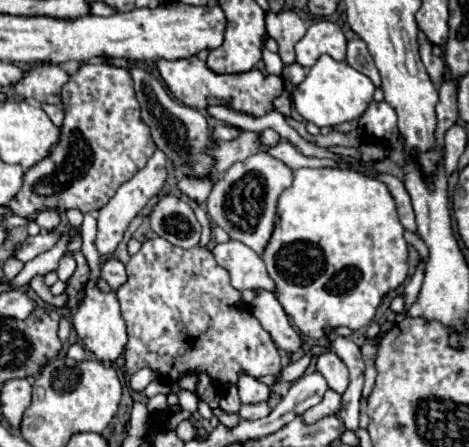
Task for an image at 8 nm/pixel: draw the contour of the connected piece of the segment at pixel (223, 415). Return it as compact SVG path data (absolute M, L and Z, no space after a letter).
M214 408L212 412L214 412L214 416L220 420L220 424L226 426L226 428L234 428L234 426L238 426L238 422L240 422L240 416L238 416L238 414L224 412L222 408Z

